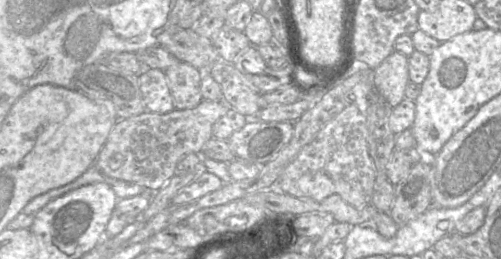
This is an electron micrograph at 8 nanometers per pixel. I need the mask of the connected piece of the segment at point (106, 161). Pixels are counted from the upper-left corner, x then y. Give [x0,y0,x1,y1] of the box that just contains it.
[93,100,229,191]

